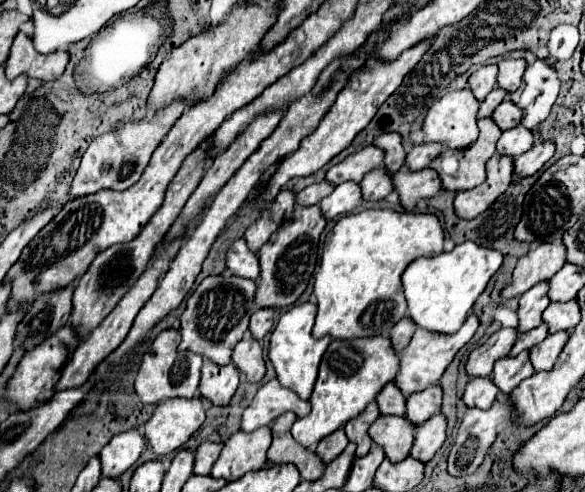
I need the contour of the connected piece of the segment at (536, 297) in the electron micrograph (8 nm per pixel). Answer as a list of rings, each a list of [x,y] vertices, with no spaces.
[[[540,282],[540,284],[532,286],[528,292],[524,292],[520,296],[520,302],[518,302],[518,326],[516,326],[518,332],[528,332],[528,330],[542,324],[542,312],[550,304],[546,292],[548,292],[548,284]]]

